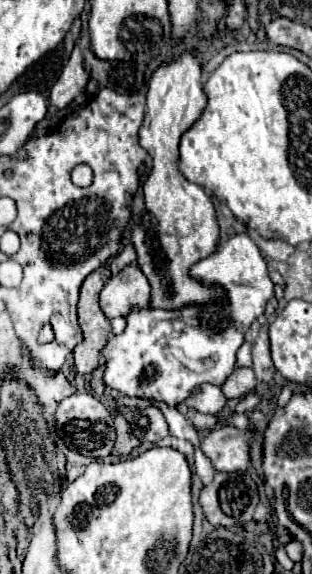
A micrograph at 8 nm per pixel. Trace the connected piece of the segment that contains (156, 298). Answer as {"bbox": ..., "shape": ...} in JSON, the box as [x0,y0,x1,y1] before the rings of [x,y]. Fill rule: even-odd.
{"bbox":[131,47,223,309],"shape":[[[195,47],[155,69],[147,91],[147,113],[139,129],[139,143],[153,159],[153,171],[143,185],[147,213],[131,231],[137,265],[151,283],[151,307],[179,309],[189,303],[221,301],[223,297],[219,287],[207,287],[189,277],[189,267],[209,257],[219,241],[219,225],[211,197],[179,171],[181,135],[195,125],[205,107],[207,95],[201,85],[201,57]]]}

